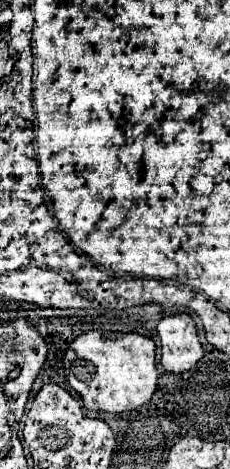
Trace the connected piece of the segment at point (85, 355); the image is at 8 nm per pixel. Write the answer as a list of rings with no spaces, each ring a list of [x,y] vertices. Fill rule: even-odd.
[[[95,330],[79,334],[67,348],[63,356],[63,368],[69,386],[83,398],[83,404],[89,410],[103,410],[111,414],[121,414],[137,410],[147,404],[157,388],[157,370],[155,370],[155,342],[141,334],[119,334],[119,338],[107,338]]]

